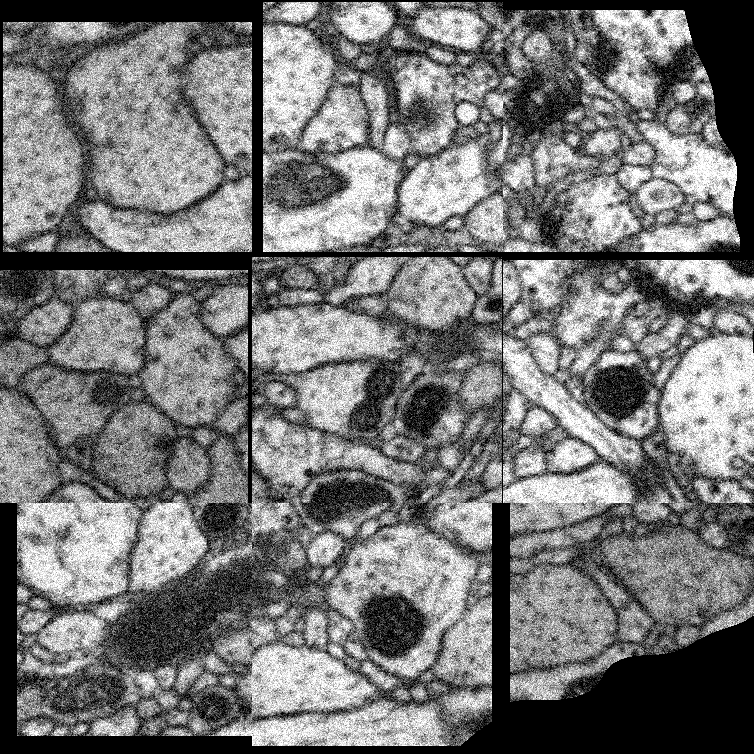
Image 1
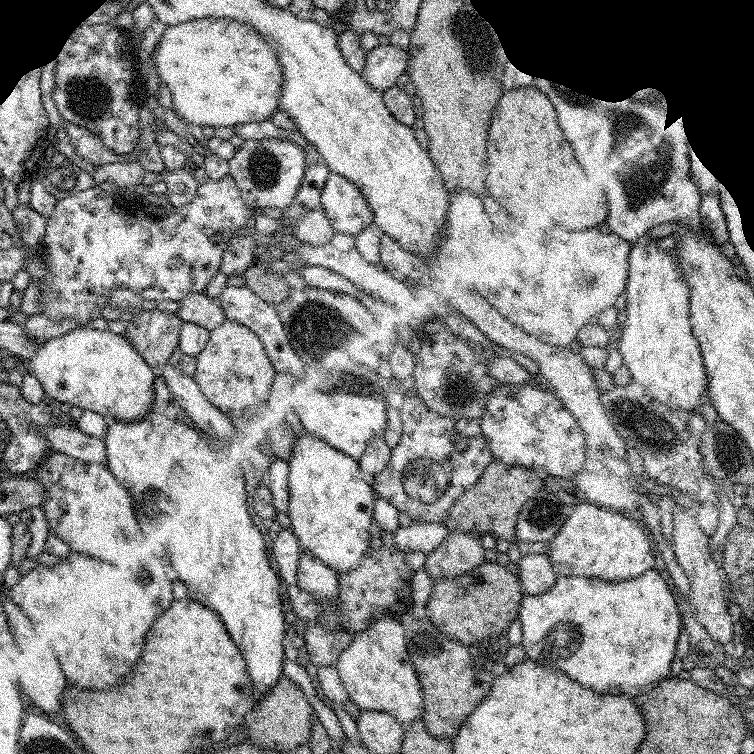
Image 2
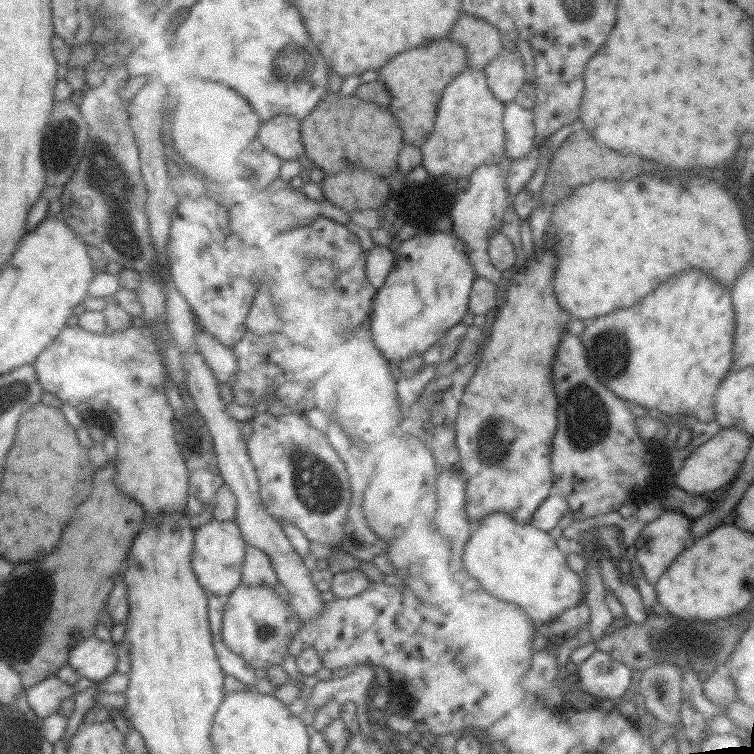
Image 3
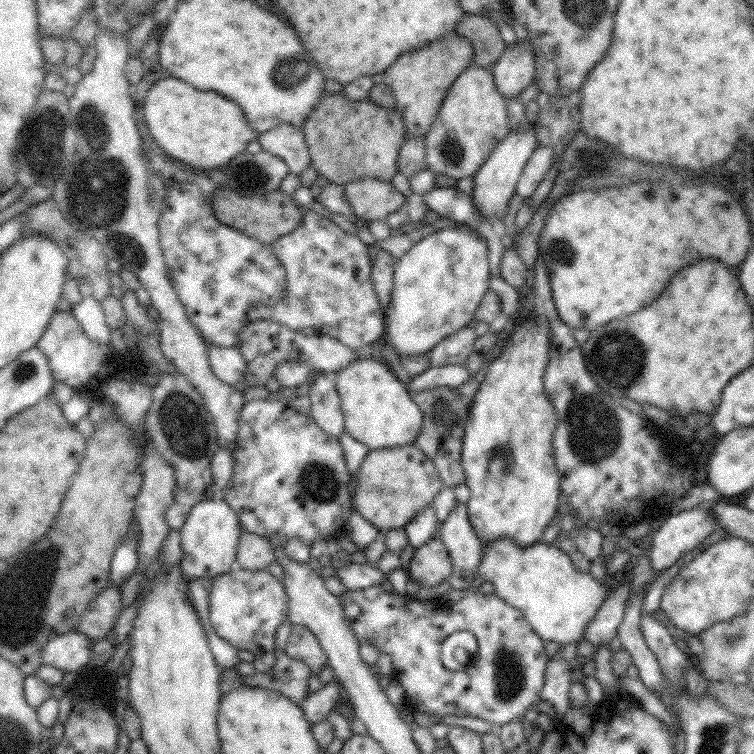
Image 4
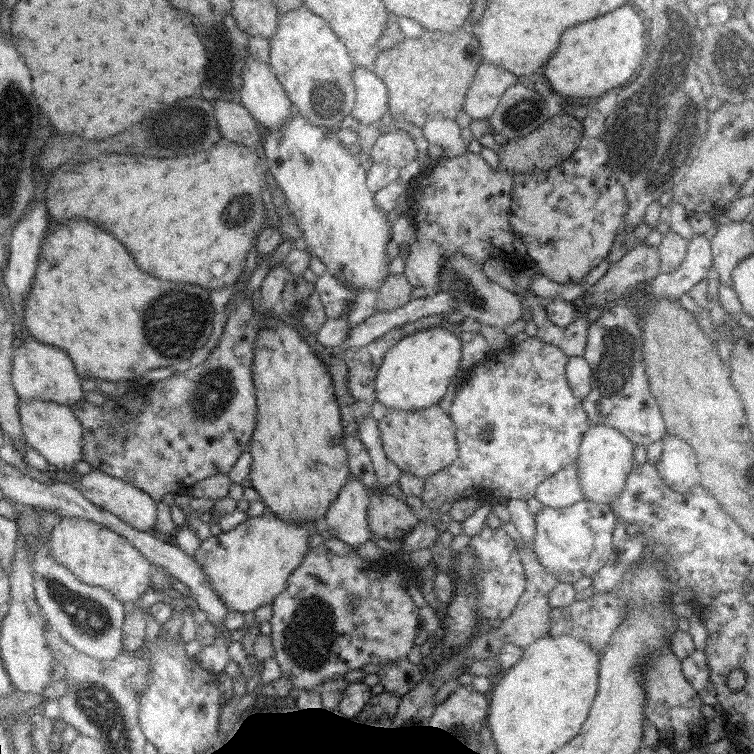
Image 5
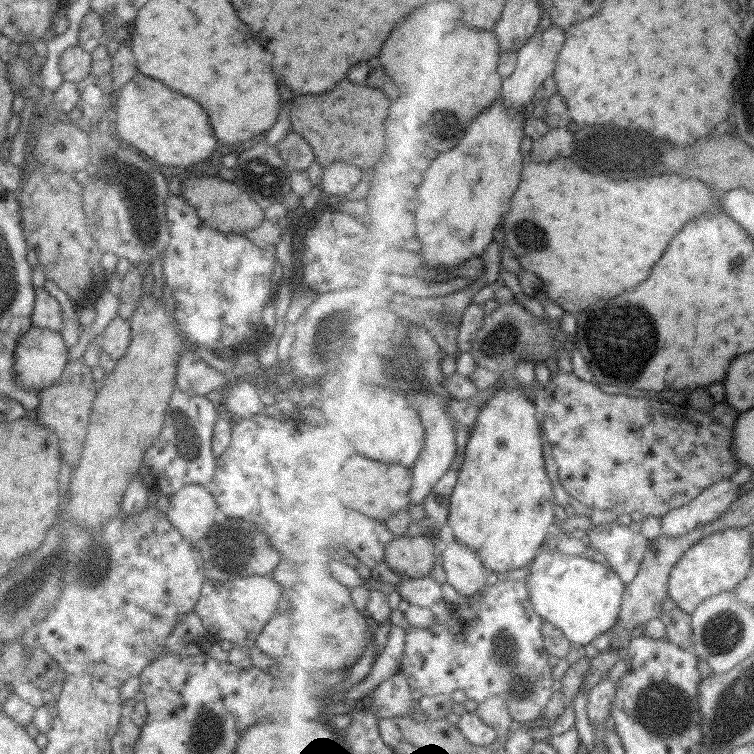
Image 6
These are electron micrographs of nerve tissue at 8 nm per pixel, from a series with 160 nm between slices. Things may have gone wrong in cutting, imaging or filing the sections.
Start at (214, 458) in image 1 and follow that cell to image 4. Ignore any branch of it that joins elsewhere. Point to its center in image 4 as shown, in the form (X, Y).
(268, 218)

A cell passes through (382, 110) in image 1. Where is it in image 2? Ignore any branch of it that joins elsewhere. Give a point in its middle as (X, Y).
(13, 495)

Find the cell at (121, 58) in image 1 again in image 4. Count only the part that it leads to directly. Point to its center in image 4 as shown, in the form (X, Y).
(609, 253)

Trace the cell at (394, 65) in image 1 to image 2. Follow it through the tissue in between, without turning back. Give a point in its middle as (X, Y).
(26, 448)

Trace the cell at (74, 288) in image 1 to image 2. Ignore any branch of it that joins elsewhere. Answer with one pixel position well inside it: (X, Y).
(282, 718)

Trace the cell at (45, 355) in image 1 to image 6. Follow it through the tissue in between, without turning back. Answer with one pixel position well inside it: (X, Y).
(483, 0)

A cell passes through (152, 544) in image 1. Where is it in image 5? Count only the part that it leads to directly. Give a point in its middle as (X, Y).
(597, 56)

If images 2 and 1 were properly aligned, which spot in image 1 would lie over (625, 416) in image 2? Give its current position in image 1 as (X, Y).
(252, 627)

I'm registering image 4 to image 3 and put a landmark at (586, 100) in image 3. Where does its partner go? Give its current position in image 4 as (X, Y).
(591, 110)

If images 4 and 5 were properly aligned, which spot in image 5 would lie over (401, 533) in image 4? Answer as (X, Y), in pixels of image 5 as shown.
(407, 484)

